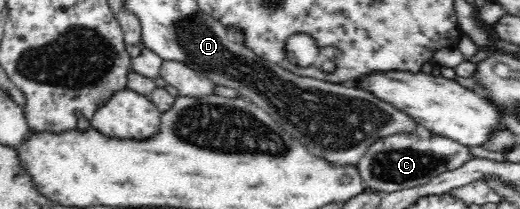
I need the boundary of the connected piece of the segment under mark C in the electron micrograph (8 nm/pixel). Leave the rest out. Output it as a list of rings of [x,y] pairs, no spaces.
[[[418,131],[417,133],[394,133],[376,139],[357,163],[360,176],[367,188],[381,193],[394,193],[422,185],[430,185],[434,177],[454,171],[472,159],[468,148],[453,139]]]

